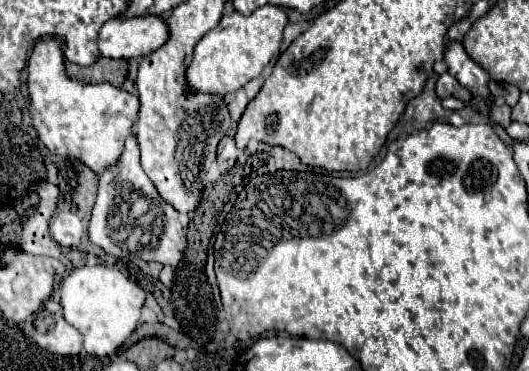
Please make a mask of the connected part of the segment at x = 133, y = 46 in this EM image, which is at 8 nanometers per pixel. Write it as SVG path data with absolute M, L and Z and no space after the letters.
M139 16L131 20L109 20L99 30L99 56L129 60L147 56L167 40L161 16Z

